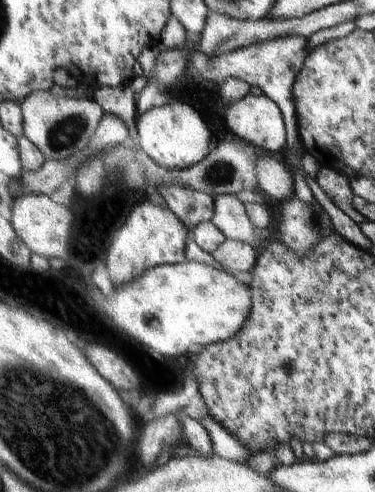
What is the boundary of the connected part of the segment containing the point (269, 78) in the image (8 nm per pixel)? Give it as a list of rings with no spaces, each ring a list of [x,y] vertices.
[[[303,36],[273,38],[273,40],[231,50],[227,54],[219,54],[219,56],[215,54],[213,58],[195,48],[190,53],[190,59],[193,66],[201,74],[201,78],[211,82],[211,84],[220,85],[229,78],[237,78],[243,80],[249,86],[260,88],[263,95],[271,98],[280,109],[286,130],[286,147],[290,151],[294,151],[298,140],[298,131],[297,114],[295,114],[295,106],[293,106],[293,100],[291,100],[291,92],[297,74],[303,69],[303,62],[309,54],[307,42],[308,38],[303,38]]]

